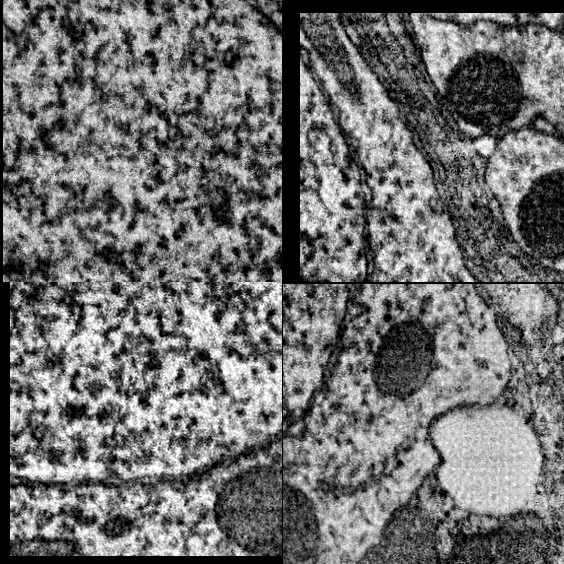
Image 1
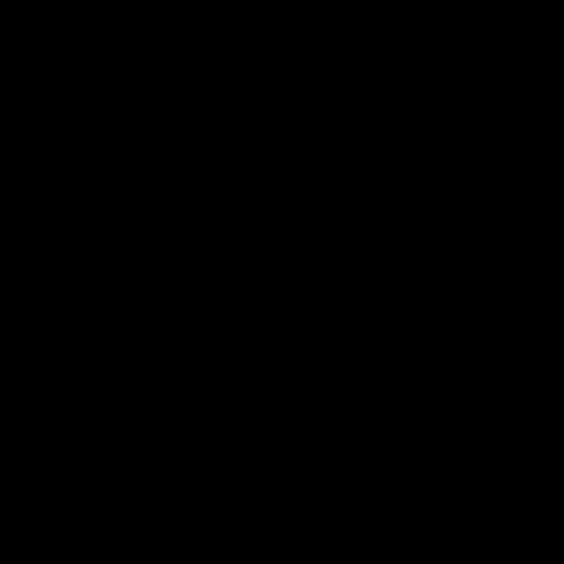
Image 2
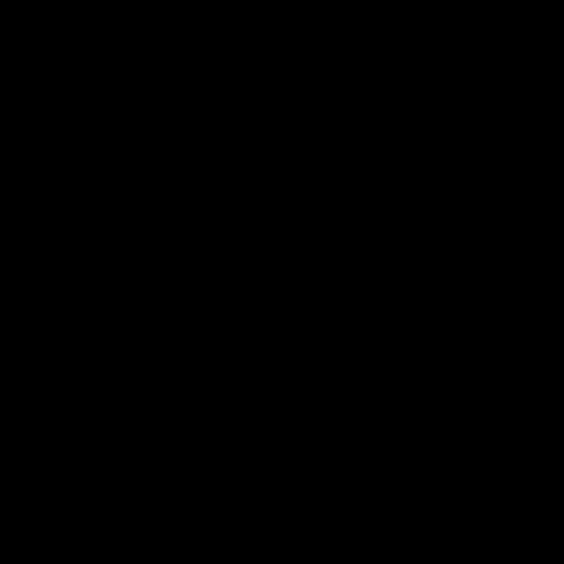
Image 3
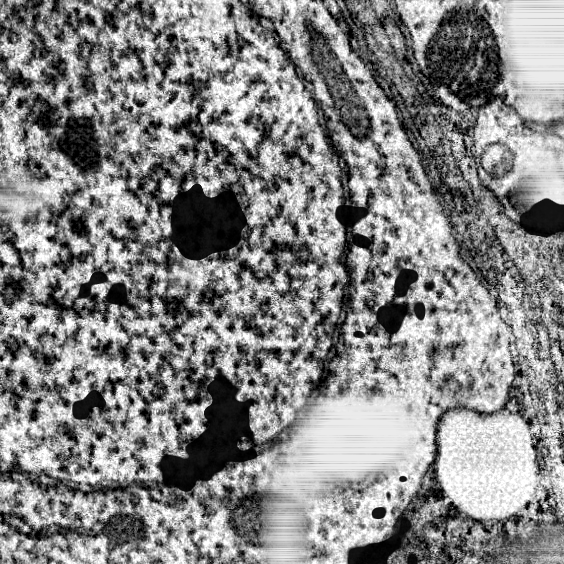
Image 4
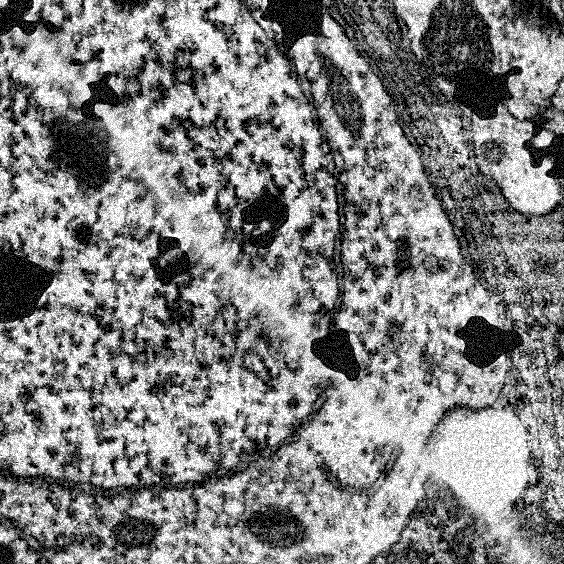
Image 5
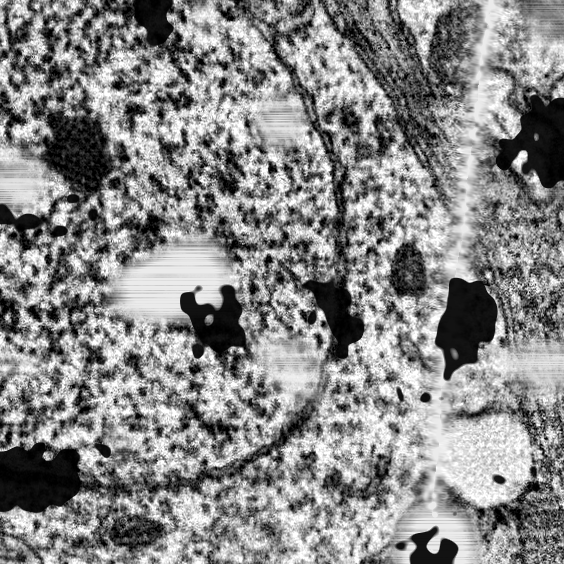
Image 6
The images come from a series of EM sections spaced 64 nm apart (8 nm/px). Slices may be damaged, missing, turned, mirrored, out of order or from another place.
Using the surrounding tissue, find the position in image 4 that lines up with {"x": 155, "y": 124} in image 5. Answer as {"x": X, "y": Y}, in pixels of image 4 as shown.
{"x": 161, "y": 130}

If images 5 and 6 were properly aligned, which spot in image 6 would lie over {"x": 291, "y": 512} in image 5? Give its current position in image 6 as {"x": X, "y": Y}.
{"x": 285, "y": 513}

